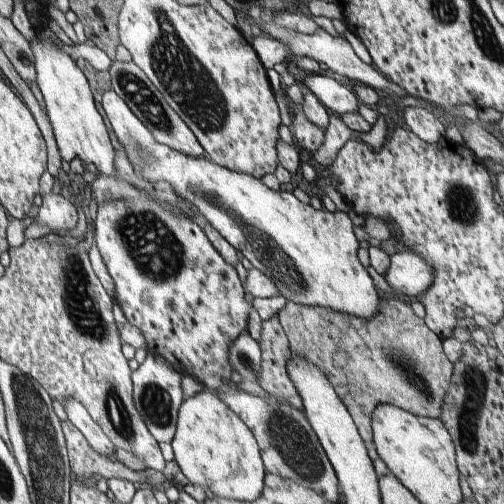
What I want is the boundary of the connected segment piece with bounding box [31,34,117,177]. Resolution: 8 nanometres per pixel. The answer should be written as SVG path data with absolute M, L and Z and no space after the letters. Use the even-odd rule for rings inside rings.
M38 34L31 48L35 54L38 88L46 103L46 112L53 128L60 156L66 162L79 158L84 165L94 164L97 168L95 174L116 177L114 148L110 144L106 124L94 104L92 90L88 86L86 76L80 72L80 68L74 64L69 54L62 52L50 41L40 39Z

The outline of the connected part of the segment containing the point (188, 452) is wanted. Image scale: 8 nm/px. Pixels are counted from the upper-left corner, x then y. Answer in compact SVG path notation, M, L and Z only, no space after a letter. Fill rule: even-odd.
M202 389L192 397L186 397L177 412L177 429L171 445L182 476L186 482L201 486L204 490L210 490L216 497L235 501L256 500L265 488L263 458L260 458L258 439L254 432L248 430L248 425L239 416L236 416L227 403L219 395L210 390Z

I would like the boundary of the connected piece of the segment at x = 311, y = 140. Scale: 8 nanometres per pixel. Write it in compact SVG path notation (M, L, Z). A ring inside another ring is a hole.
M289 102L288 106L292 108L292 114L294 114L292 118L294 125L292 130L294 131L292 131L292 134L294 133L294 136L296 136L298 146L314 156L314 153L324 142L325 130L308 120L308 117L303 113L302 105Z

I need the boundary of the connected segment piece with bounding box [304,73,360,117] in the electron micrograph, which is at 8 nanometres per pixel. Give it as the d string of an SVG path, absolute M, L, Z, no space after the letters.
M310 73L304 79L304 87L307 86L320 102L336 116L346 113L358 113L358 97L353 90L340 84L330 76Z

